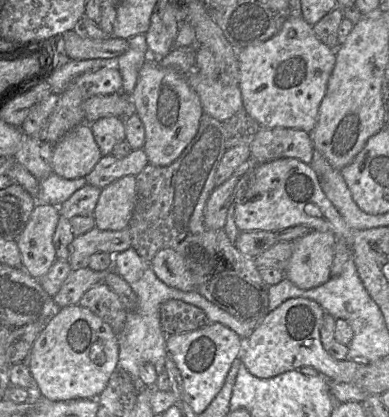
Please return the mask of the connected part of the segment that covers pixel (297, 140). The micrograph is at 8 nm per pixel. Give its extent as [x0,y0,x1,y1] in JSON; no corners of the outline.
[249,127,314,164]

